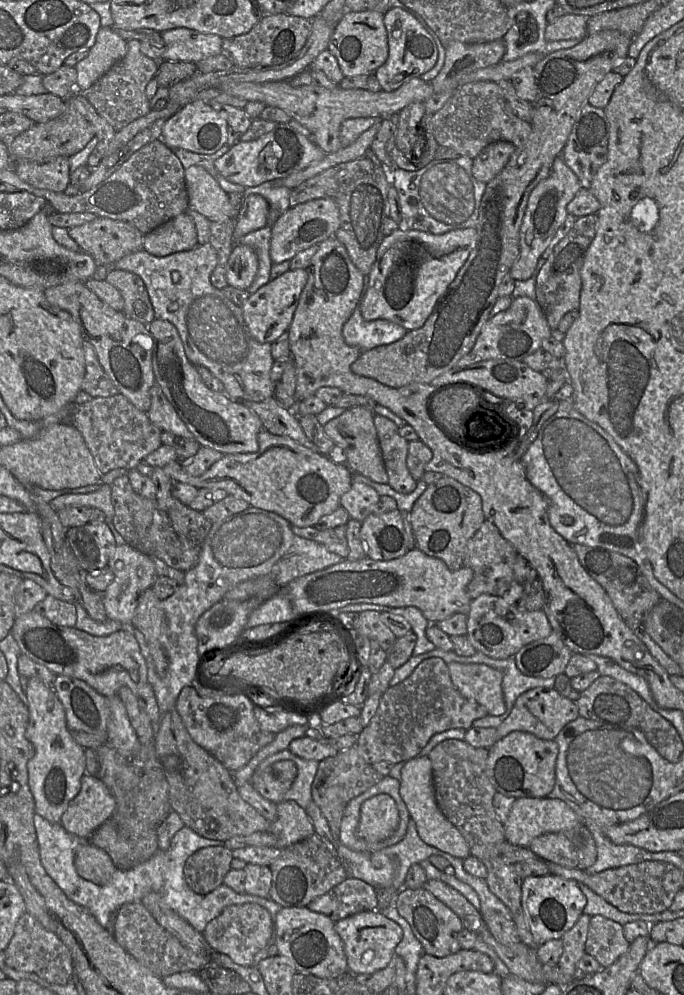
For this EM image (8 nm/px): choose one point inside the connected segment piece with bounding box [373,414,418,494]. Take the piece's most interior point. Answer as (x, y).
(394, 448)

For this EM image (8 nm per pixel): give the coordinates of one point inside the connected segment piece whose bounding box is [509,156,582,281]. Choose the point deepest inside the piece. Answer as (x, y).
(546, 212)

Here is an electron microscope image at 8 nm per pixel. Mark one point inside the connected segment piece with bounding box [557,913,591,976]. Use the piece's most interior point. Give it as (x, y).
(573, 940)

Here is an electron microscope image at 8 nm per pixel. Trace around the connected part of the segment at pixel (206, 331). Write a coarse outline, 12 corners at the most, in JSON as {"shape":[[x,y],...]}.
{"shape":[[208,242],[110,266],[144,282],[188,360],[241,402],[274,396],[271,344],[211,284]]}

